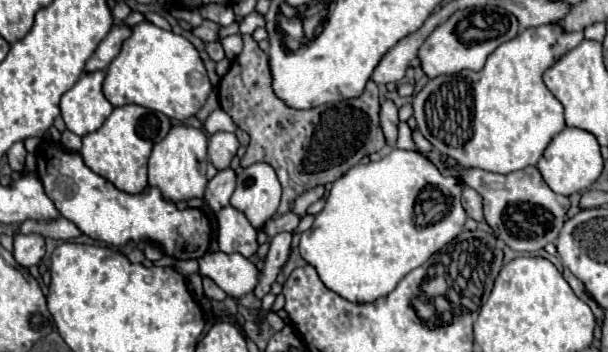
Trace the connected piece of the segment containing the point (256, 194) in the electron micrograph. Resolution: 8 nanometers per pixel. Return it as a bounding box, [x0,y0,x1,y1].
[230,164,280,228]

